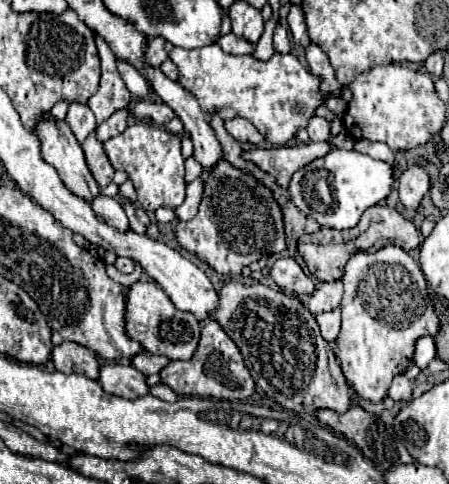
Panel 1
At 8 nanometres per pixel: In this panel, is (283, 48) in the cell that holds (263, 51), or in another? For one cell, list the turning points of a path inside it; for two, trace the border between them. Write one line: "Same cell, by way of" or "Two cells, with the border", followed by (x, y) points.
Two cells, with the border (276, 53), (275, 47), (273, 46), (273, 34), (274, 29), (279, 24)

